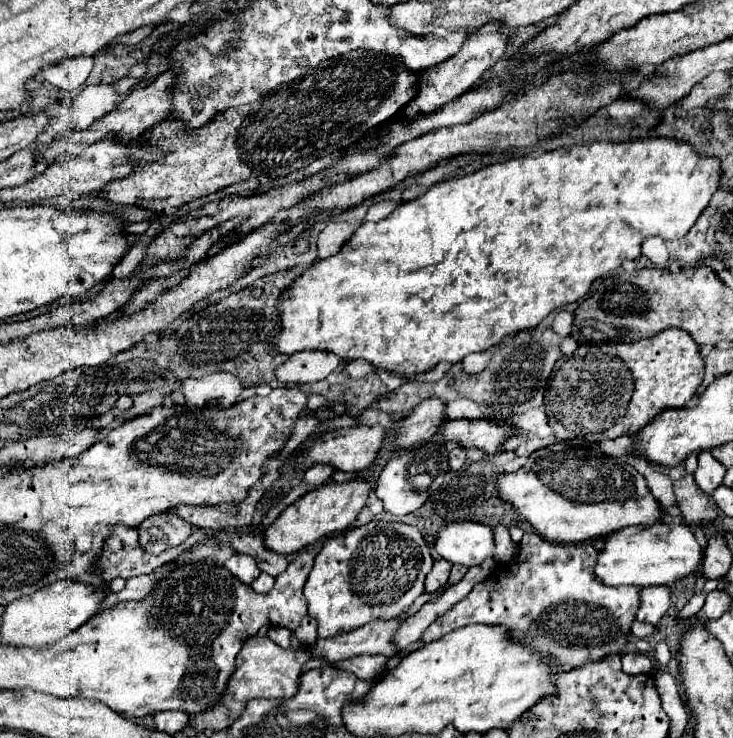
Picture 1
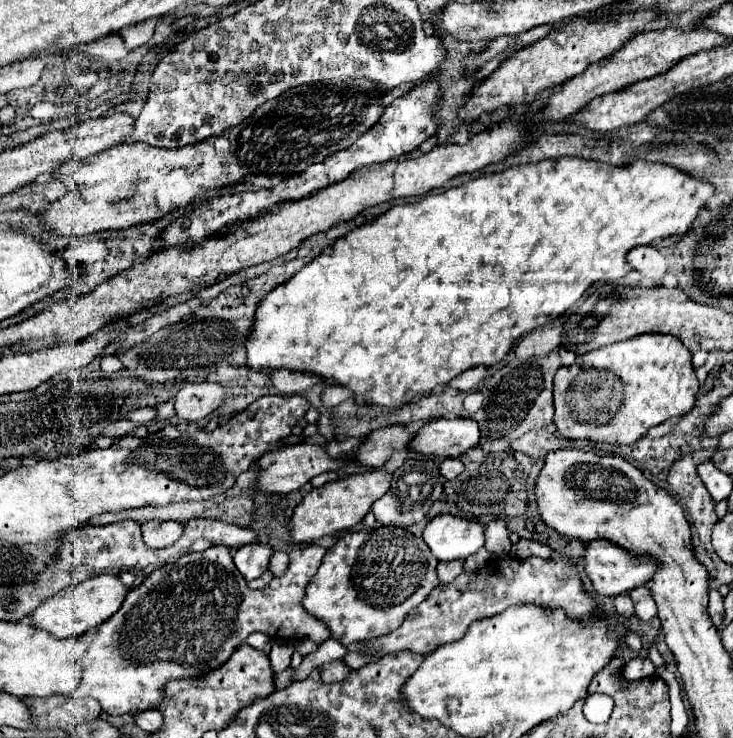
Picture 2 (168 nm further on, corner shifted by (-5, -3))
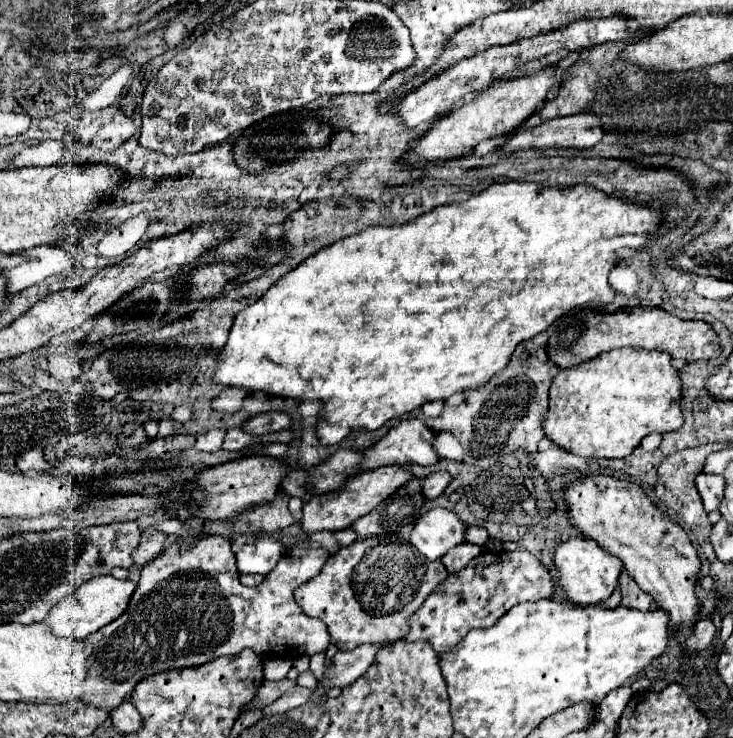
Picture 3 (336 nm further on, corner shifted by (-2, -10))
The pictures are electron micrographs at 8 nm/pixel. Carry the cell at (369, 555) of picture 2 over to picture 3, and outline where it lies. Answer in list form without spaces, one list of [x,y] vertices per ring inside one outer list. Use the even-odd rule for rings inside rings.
[[[372,536],[372,538],[358,538],[358,540],[354,540],[350,546],[340,548],[336,556],[330,556],[330,558],[328,558],[328,562],[324,564],[324,568],[320,570],[320,574],[318,574],[316,578],[308,580],[304,586],[300,586],[300,588],[294,592],[294,596],[296,596],[296,602],[300,604],[300,608],[304,610],[306,616],[318,618],[318,620],[322,620],[322,622],[326,624],[328,634],[330,634],[330,638],[332,638],[332,644],[336,644],[338,650],[354,650],[354,648],[360,646],[360,644],[384,646],[384,644],[390,644],[390,642],[396,642],[396,640],[404,638],[404,636],[408,634],[408,630],[410,630],[410,626],[408,626],[408,618],[410,618],[410,616],[424,604],[424,600],[430,596],[430,592],[432,592],[432,590],[434,590],[446,576],[448,576],[448,572],[444,570],[444,564],[442,564],[440,560],[430,562],[430,560],[424,558],[424,556],[410,544],[410,542],[400,540],[400,538],[394,538],[394,536]]]

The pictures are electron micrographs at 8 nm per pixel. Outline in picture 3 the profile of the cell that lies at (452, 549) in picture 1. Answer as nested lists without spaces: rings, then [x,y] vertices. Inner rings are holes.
[[[432,508],[414,522],[408,542],[428,560],[440,560],[452,546],[464,542],[464,522],[446,508]]]

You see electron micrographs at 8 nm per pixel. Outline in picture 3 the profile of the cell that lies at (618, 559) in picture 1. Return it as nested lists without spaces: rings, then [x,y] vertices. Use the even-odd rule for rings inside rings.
[[[570,538],[568,542],[562,542],[554,550],[554,566],[556,566],[556,584],[564,590],[566,598],[574,604],[590,606],[608,600],[612,590],[618,586],[618,576],[622,572],[622,562],[608,554],[606,550],[600,550],[596,540],[590,538]]]

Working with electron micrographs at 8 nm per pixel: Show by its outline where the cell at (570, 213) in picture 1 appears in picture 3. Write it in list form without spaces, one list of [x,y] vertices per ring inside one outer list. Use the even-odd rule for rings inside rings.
[[[506,182],[492,184],[480,194],[472,194],[466,202],[448,204],[434,208],[428,214],[422,214],[410,224],[402,226],[370,226],[354,236],[342,238],[332,246],[320,250],[312,258],[306,258],[296,270],[284,274],[276,286],[270,286],[260,302],[244,308],[236,314],[228,342],[218,354],[218,368],[214,374],[216,384],[246,388],[252,392],[266,392],[268,396],[296,398],[296,400],[322,400],[322,416],[316,424],[316,434],[322,446],[338,444],[350,434],[350,430],[378,430],[390,418],[404,416],[414,408],[426,404],[428,400],[448,400],[456,392],[476,390],[484,386],[496,372],[508,366],[512,352],[524,340],[544,332],[556,318],[564,316],[574,308],[604,308],[608,306],[616,292],[608,286],[608,272],[618,262],[616,250],[632,248],[640,250],[648,244],[650,236],[658,230],[660,210],[650,210],[648,206],[630,204],[622,198],[608,198],[604,192],[574,186],[568,190],[544,188],[538,192],[538,186],[532,182]]]

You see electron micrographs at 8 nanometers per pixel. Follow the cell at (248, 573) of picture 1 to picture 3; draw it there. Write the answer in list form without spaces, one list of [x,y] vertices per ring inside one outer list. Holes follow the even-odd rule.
[[[258,536],[236,552],[240,574],[268,574],[280,560],[284,546],[274,536]]]

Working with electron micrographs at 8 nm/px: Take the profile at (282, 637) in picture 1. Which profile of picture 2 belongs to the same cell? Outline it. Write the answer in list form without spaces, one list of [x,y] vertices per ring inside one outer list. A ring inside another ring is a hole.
[[[273,643],[273,649],[269,653],[273,671],[281,673],[283,669],[287,669],[291,663],[291,655],[293,655],[293,643]]]

